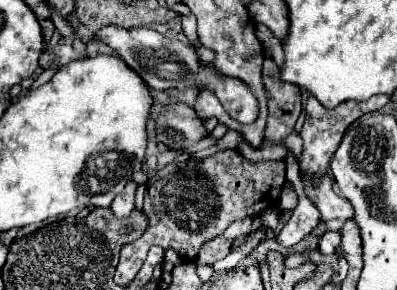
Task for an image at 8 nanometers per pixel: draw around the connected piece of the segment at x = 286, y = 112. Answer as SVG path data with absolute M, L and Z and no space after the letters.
M265 59L263 63L263 83L269 95L269 119L267 119L267 129L265 129L265 145L263 147L250 147L247 143L241 143L236 150L246 159L253 162L261 162L263 159L285 159L287 157L287 147L285 139L295 131L297 117L301 113L301 91L297 85L287 83L279 77L279 67L271 61Z

